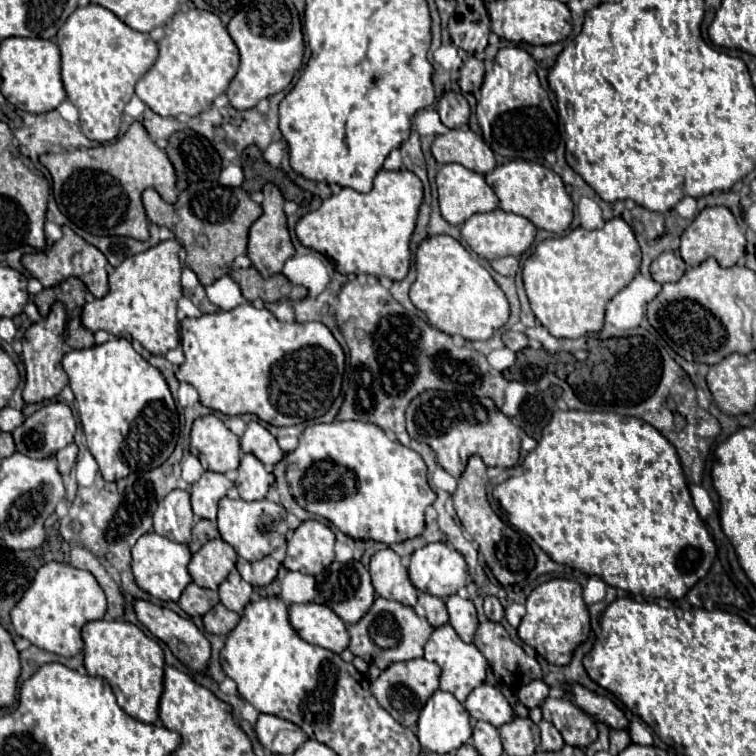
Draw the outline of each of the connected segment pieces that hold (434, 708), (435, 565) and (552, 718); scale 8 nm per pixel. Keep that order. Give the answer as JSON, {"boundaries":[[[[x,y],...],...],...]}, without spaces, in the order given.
{"boundaries":[[[[435,691],[419,713],[417,739],[433,753],[451,753],[467,743],[471,723],[467,709],[447,691]]],[[[427,543],[411,555],[409,579],[415,589],[443,599],[465,585],[467,563],[459,551],[445,543]]],[[[547,697],[541,705],[541,711],[543,711],[543,719],[557,727],[557,731],[563,735],[567,745],[585,749],[587,745],[591,745],[597,739],[595,721],[589,719],[567,697],[563,697],[563,699]]]]}

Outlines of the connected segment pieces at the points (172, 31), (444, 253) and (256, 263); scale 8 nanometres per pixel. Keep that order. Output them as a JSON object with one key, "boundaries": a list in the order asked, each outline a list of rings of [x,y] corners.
{"boundaries":[[[[189,9],[187,13],[179,11],[165,25],[165,37],[159,41],[159,57],[137,81],[135,93],[161,117],[177,117],[181,113],[195,117],[211,107],[215,97],[225,93],[237,67],[239,51],[217,15],[201,9]]],[[[429,235],[417,247],[415,267],[417,279],[411,285],[409,297],[435,329],[447,335],[461,335],[463,339],[489,339],[507,323],[509,303],[505,293],[457,239],[449,235]]],[[[267,183],[263,187],[263,213],[261,217],[251,225],[249,229],[249,243],[247,243],[247,257],[251,259],[253,267],[267,279],[275,273],[279,273],[285,265],[285,261],[293,255],[293,245],[291,245],[291,239],[289,239],[289,231],[287,231],[287,219],[285,219],[285,213],[283,213],[283,195],[281,191],[273,185],[273,183]]]]}

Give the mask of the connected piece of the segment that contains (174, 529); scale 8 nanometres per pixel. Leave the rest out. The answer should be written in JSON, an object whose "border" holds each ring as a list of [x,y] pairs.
{"border":[[[175,489],[157,507],[153,515],[153,527],[157,535],[163,535],[177,543],[191,541],[193,511],[189,505],[189,493]]]}

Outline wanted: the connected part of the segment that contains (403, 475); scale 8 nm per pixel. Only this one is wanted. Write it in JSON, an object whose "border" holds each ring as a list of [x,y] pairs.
{"border":[[[335,421],[335,423],[319,423],[319,425],[311,425],[303,431],[303,435],[299,437],[299,447],[289,453],[285,457],[285,463],[287,463],[287,483],[291,487],[291,495],[295,497],[295,501],[309,513],[313,515],[319,515],[319,517],[325,517],[329,519],[341,533],[353,537],[353,539],[361,539],[361,541],[367,541],[367,539],[373,539],[373,541],[381,541],[385,545],[393,545],[393,543],[401,543],[405,539],[413,539],[413,537],[419,537],[423,527],[425,527],[425,509],[435,501],[435,493],[433,489],[427,485],[427,467],[421,459],[419,453],[415,453],[413,449],[405,447],[405,445],[399,445],[399,441],[391,441],[383,429],[379,429],[377,425],[371,425],[371,423],[363,423],[363,421]]]}

